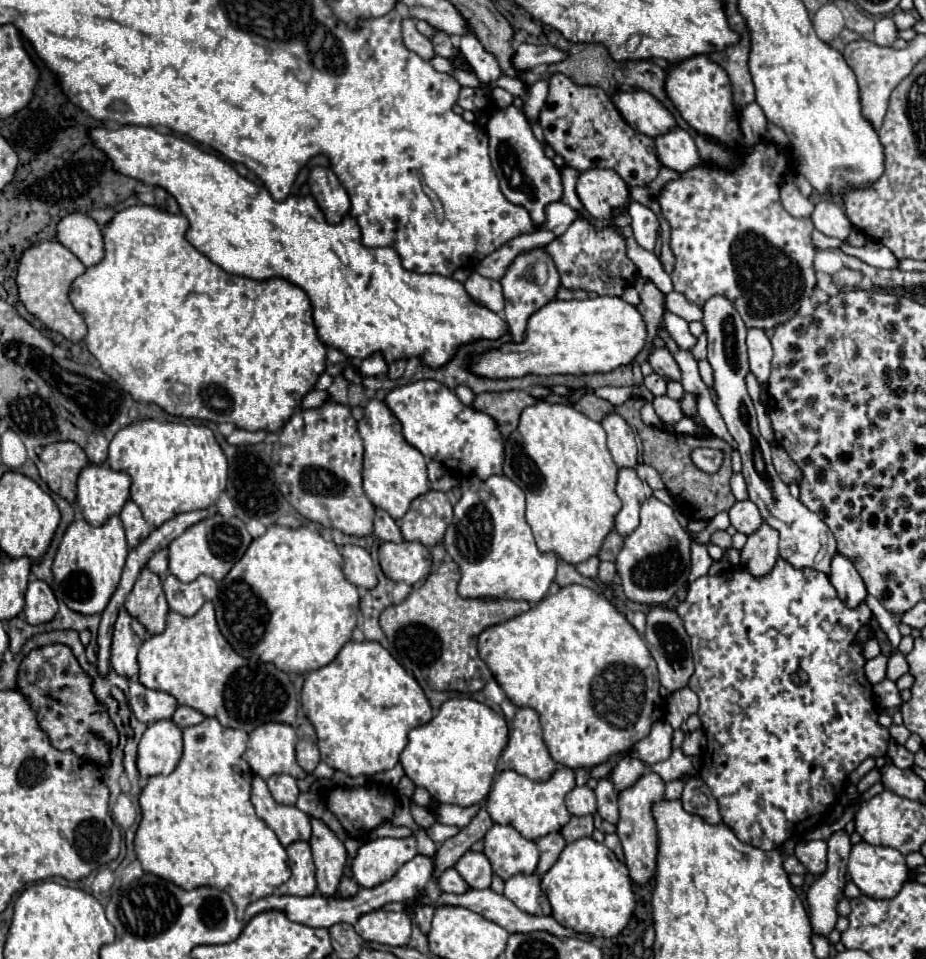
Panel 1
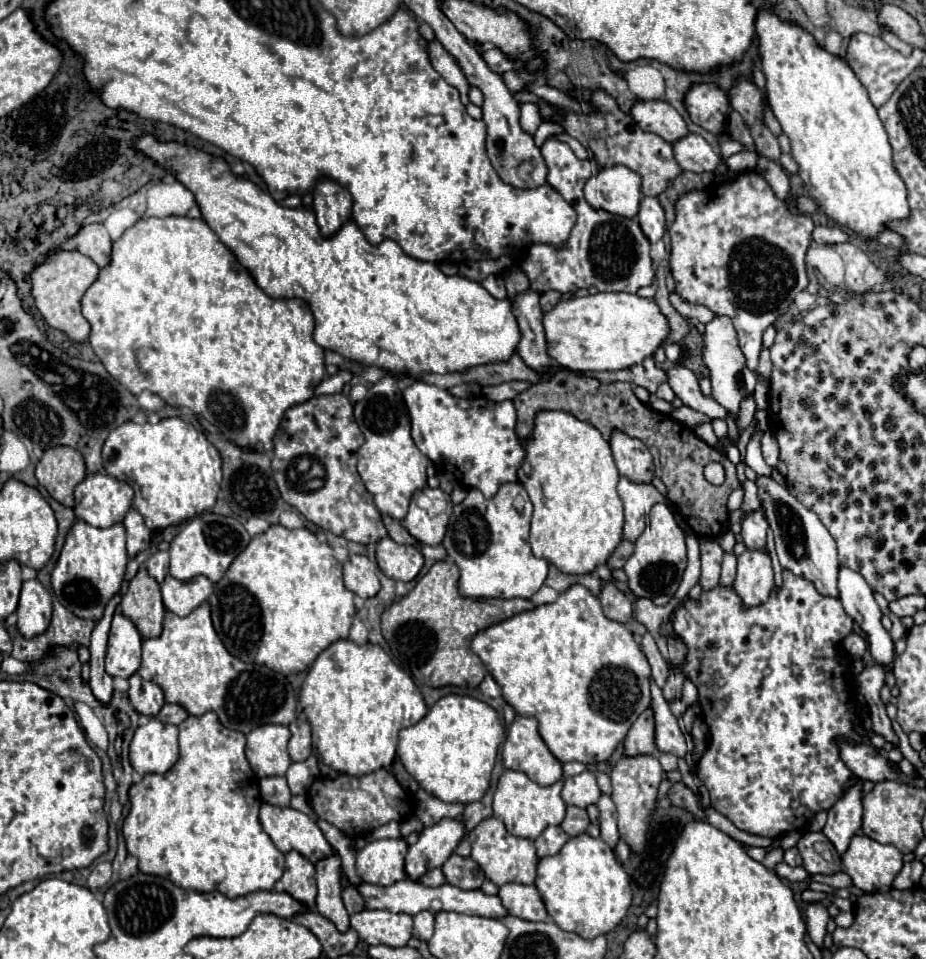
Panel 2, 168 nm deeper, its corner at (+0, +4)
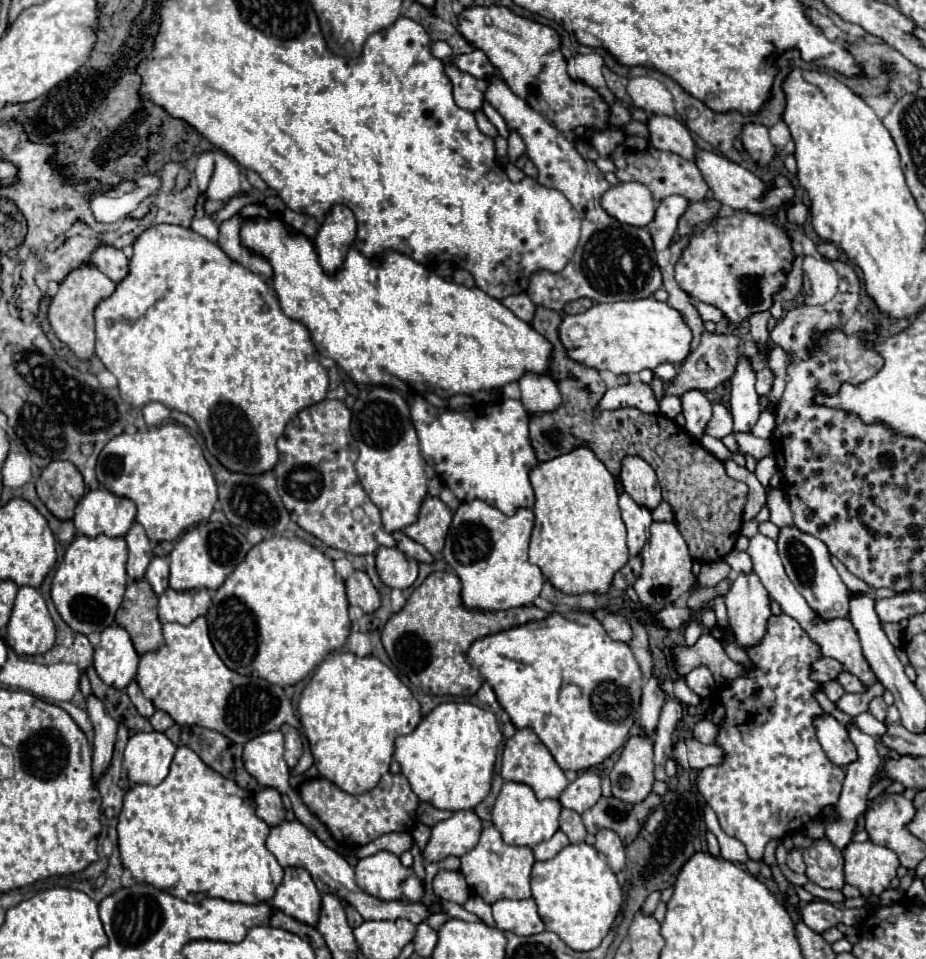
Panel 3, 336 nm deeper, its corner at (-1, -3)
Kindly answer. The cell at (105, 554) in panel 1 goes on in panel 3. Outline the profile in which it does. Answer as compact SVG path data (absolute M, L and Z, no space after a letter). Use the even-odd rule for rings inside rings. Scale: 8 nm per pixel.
M78 535L74 537L74 541L70 543L68 551L64 553L62 563L56 569L56 575L52 579L52 601L62 617L62 621L66 621L66 625L70 625L70 629L74 629L76 633L82 635L90 635L94 631L104 631L106 627L110 627L114 623L114 615L122 603L126 591L126 541L122 537L106 537L106 535L98 535L94 539Z

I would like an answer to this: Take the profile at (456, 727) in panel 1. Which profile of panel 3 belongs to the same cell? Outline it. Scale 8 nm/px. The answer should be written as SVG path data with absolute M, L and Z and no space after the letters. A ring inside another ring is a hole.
M442 703L434 707L410 735L396 739L394 759L400 763L404 777L410 781L410 787L414 789L420 801L448 811L474 809L490 793L492 771L500 743L502 731L492 711L486 711L472 703Z

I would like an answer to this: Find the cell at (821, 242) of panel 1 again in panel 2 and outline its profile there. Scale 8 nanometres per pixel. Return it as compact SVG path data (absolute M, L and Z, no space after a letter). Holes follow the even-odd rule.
M817 226L813 230L813 240L817 244L837 244L837 242L847 242L849 234L839 226Z

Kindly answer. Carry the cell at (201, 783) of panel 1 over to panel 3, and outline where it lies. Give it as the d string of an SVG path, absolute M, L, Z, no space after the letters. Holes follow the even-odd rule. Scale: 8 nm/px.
M178 747L172 765L170 765L170 773L168 777L156 785L134 785L128 789L128 793L124 795L124 807L120 811L118 817L118 849L120 849L120 861L122 865L132 873L134 881L138 883L146 883L146 885L154 885L156 889L162 889L164 893L174 893L174 897L182 897L184 901L202 901L206 897L220 897L226 901L240 901L240 903L248 903L248 905L256 905L256 903L266 903L274 897L274 889L280 885L282 881L282 867L278 865L276 857L266 849L266 837L270 833L270 827L256 817L254 811L254 793L248 789L238 787L232 779L224 779L220 773L216 773L214 769L210 769L208 765L202 763L202 759L188 747Z

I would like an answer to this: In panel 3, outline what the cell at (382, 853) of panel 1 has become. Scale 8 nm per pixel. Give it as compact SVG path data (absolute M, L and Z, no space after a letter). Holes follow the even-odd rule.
M380 851L356 865L358 887L380 901L420 901L424 887L412 867L404 867L394 853Z

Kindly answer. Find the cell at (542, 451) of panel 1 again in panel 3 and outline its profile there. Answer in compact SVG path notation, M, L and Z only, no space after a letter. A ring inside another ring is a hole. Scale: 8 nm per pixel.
M580 447L568 455L560 455L552 461L540 463L530 473L530 483L536 493L534 505L534 531L530 539L530 561L540 567L542 575L562 593L566 595L582 595L582 593L608 593L614 573L622 569L628 561L626 547L626 527L618 509L618 493L614 485L614 477L608 469L596 459L596 455Z

